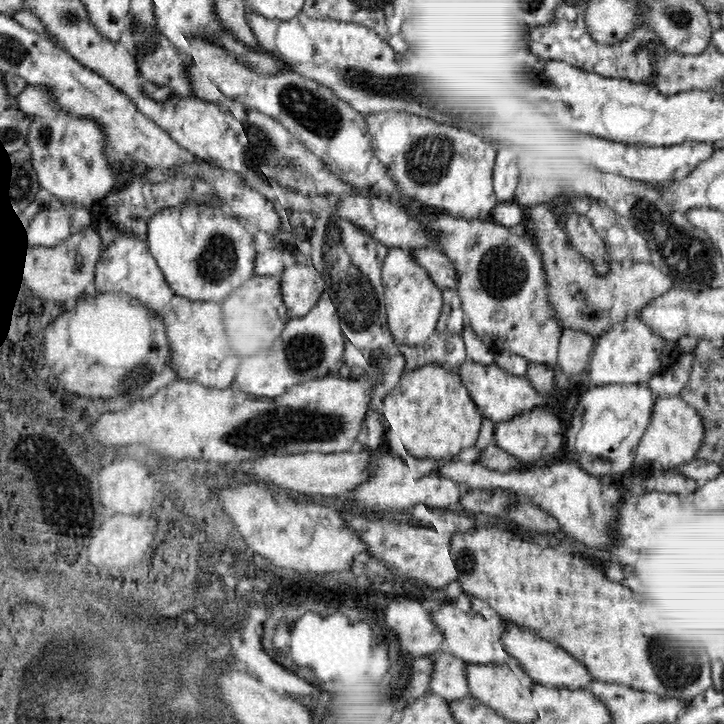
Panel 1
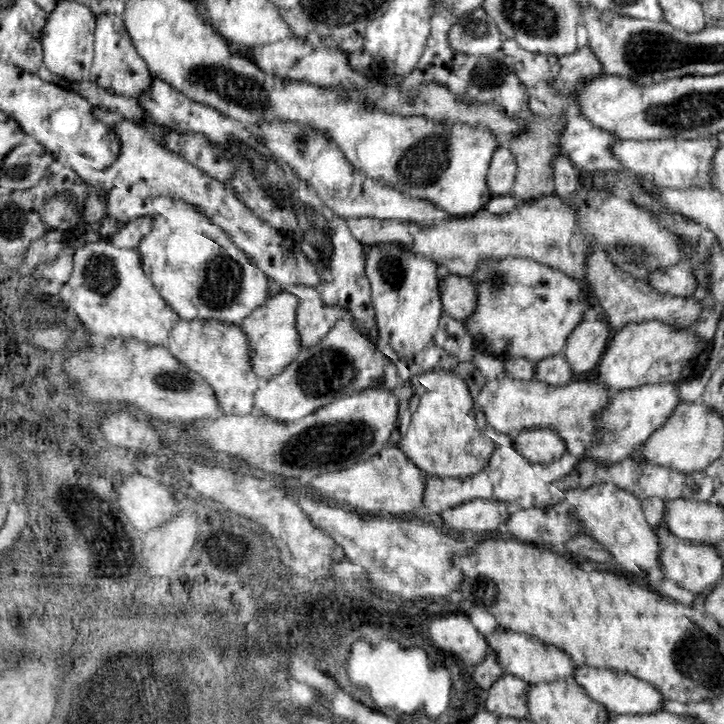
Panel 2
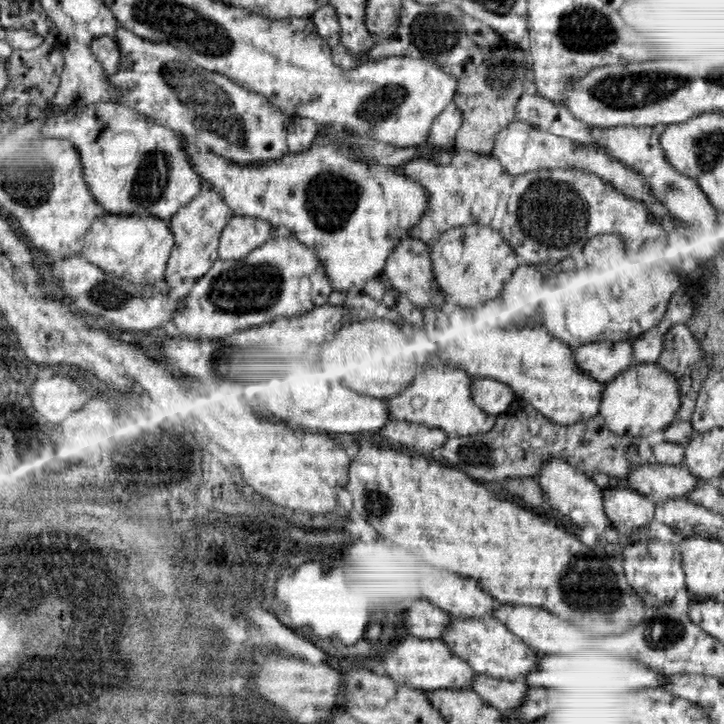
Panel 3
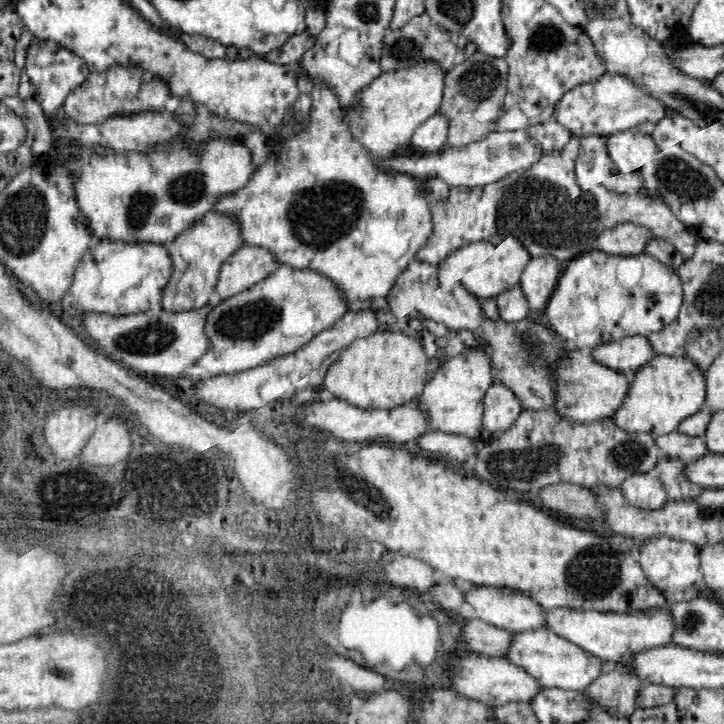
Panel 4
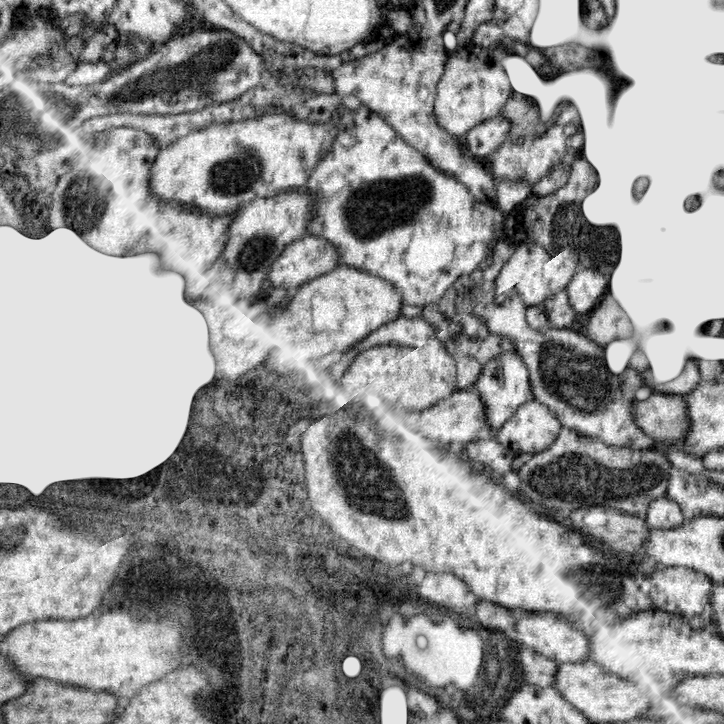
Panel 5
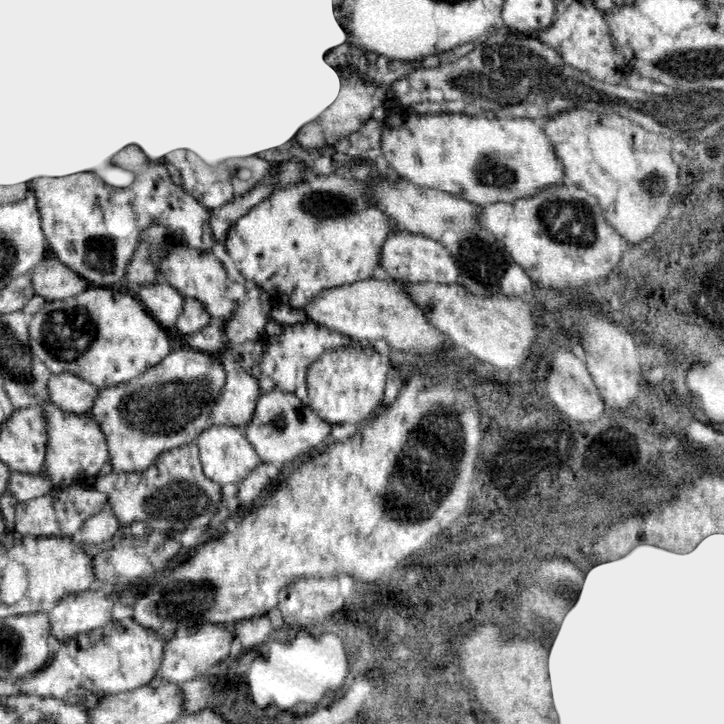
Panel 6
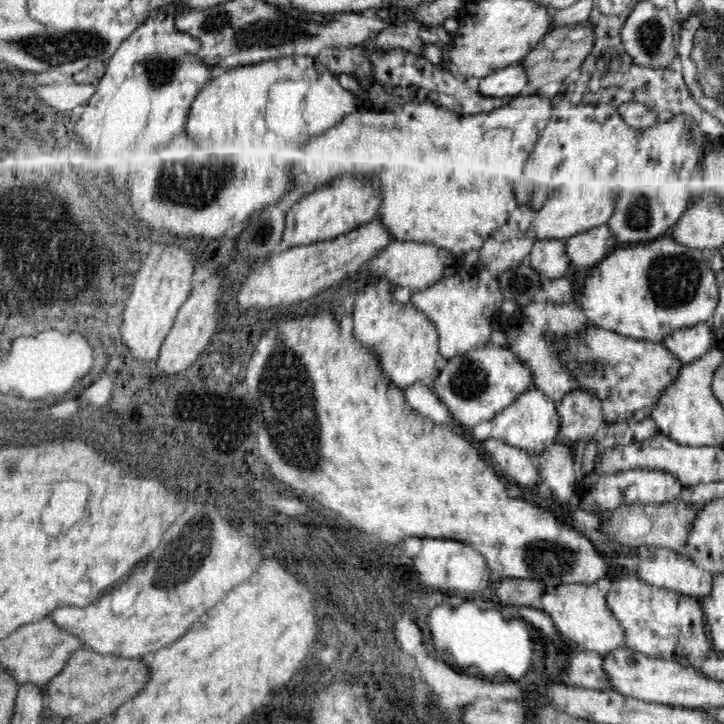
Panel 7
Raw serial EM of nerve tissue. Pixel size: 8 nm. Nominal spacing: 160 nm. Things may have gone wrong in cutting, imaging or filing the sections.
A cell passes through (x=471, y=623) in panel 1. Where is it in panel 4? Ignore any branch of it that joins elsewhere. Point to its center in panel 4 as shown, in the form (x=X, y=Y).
(x=503, y=607)

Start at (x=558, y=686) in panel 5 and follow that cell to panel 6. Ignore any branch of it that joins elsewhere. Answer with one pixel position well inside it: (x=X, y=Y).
(x=124, y=716)

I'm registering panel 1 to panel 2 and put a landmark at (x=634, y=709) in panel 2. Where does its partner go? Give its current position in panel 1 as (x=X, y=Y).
(x=587, y=687)

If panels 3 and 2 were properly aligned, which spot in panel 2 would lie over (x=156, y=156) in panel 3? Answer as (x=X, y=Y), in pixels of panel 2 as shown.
(x=215, y=231)

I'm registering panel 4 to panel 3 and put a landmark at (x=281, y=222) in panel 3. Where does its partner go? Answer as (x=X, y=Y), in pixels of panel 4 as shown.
(x=268, y=254)

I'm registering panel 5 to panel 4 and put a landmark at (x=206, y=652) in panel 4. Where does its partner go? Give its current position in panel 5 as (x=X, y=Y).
(x=225, y=651)

